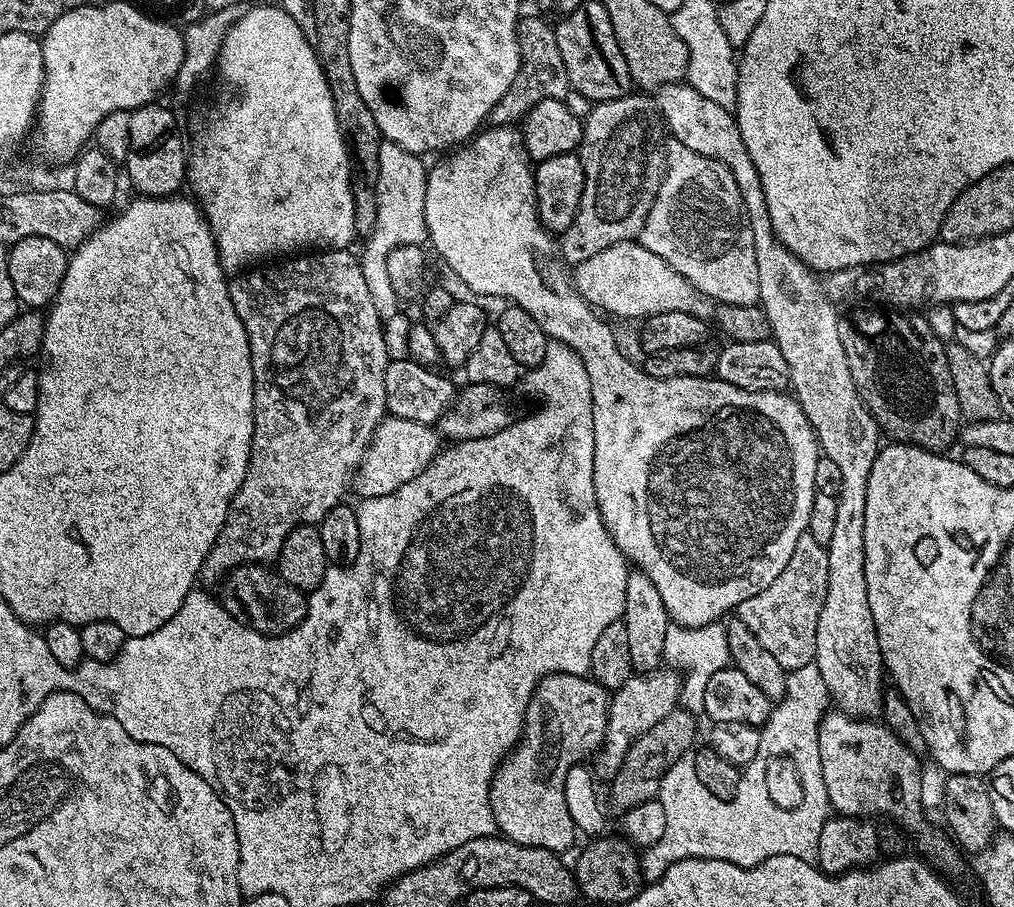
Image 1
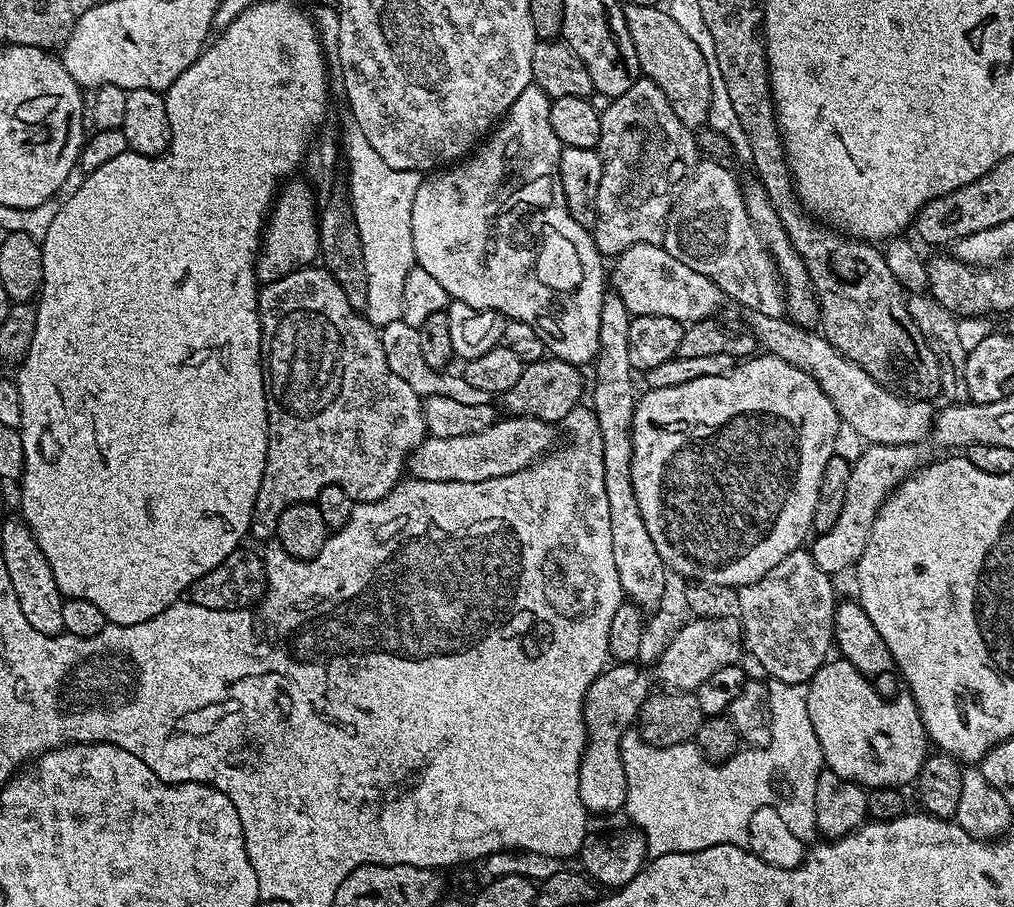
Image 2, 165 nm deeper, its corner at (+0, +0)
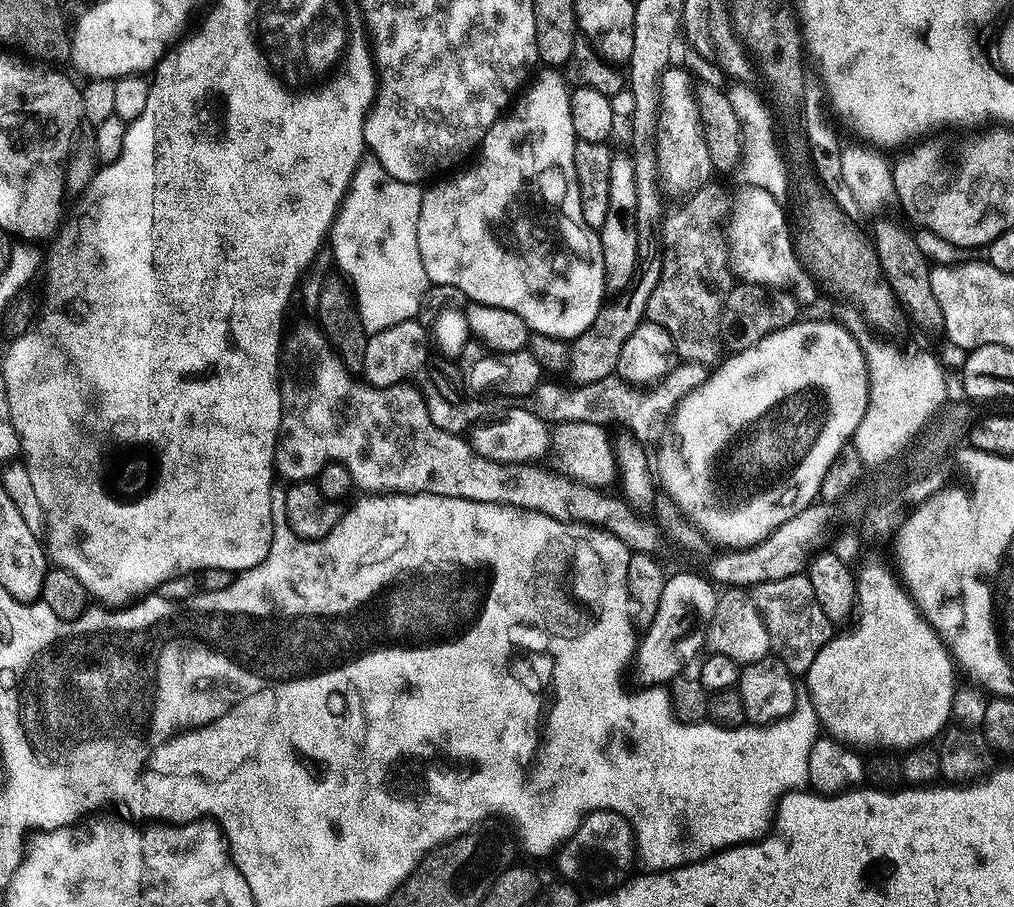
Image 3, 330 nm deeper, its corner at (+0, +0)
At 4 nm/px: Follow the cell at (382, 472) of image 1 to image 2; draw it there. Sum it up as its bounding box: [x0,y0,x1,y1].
[407,416,555,482]

